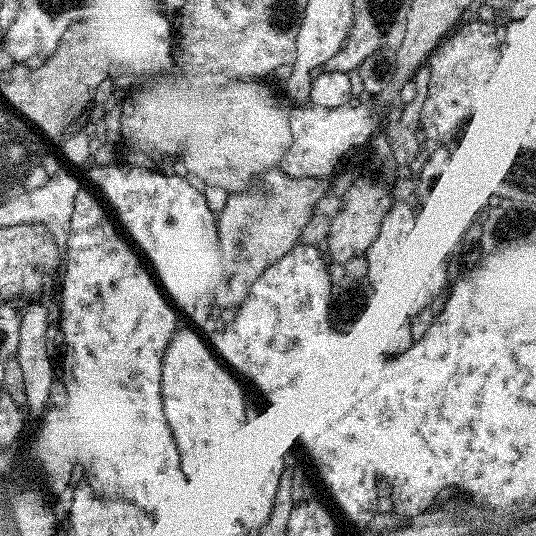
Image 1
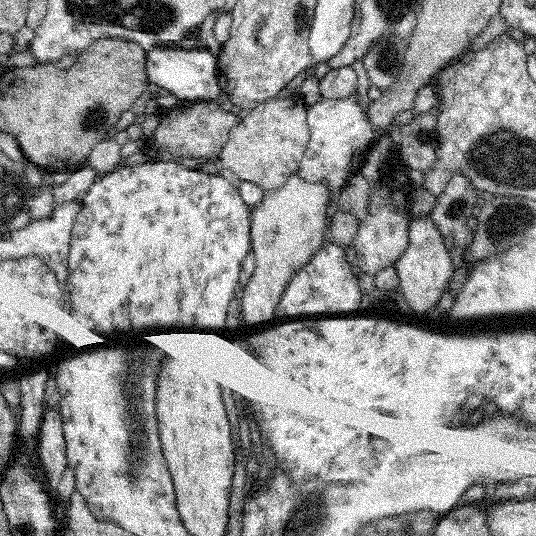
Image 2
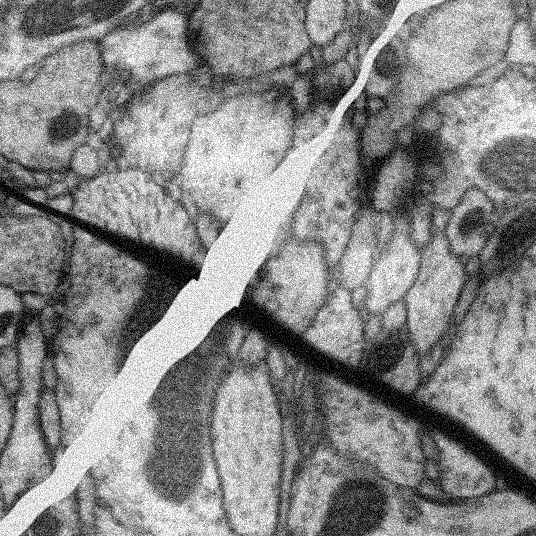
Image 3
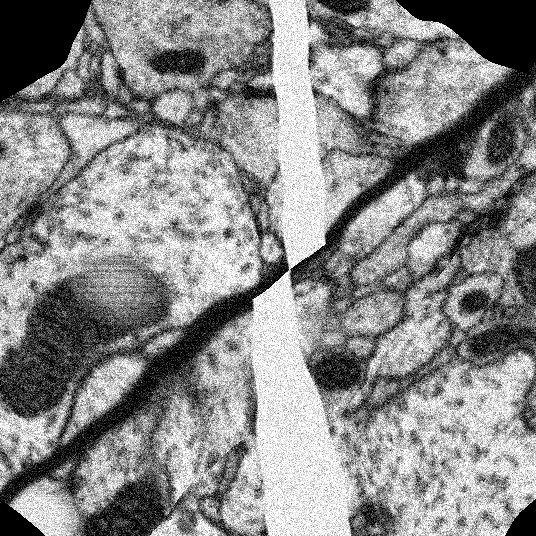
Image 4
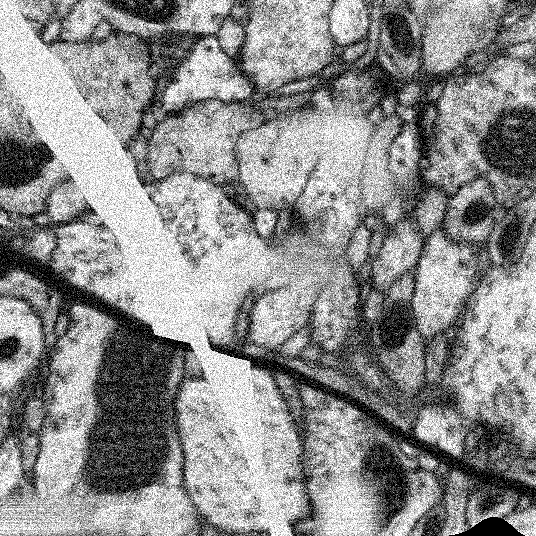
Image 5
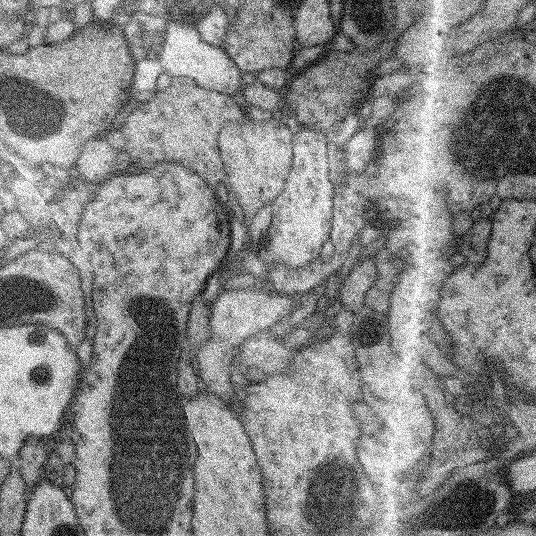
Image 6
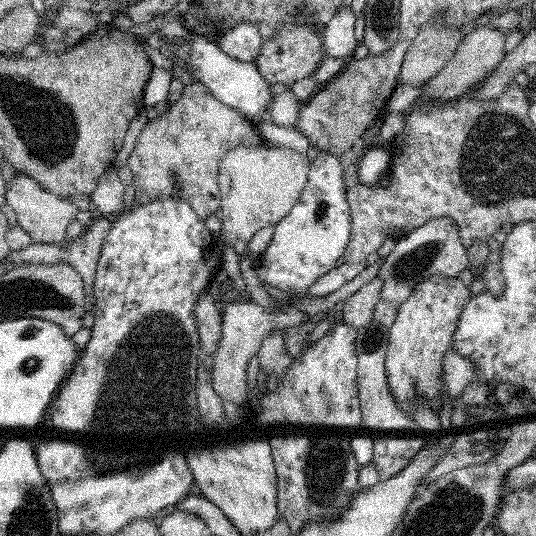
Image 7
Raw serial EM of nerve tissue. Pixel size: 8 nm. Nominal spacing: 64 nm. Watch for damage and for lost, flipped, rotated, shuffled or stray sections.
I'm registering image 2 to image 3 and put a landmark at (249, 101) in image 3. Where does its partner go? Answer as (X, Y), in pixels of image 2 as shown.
(269, 113)

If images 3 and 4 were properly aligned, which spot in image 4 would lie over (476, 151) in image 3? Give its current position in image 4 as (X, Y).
(529, 238)

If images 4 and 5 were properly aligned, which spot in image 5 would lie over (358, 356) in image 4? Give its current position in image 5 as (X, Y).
(403, 294)

